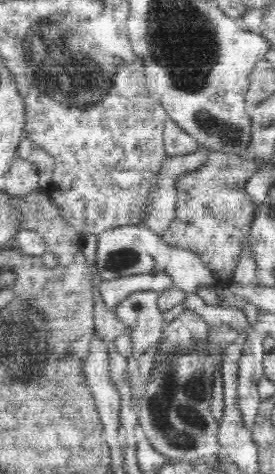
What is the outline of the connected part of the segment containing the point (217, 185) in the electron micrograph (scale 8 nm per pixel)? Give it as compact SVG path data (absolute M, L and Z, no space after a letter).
M212 151L205 163L181 174L175 182L176 214L168 230L162 234L164 242L195 252L212 274L232 275L240 257L244 255L242 242L250 232L258 204L245 191L246 181L258 172L252 158Z

